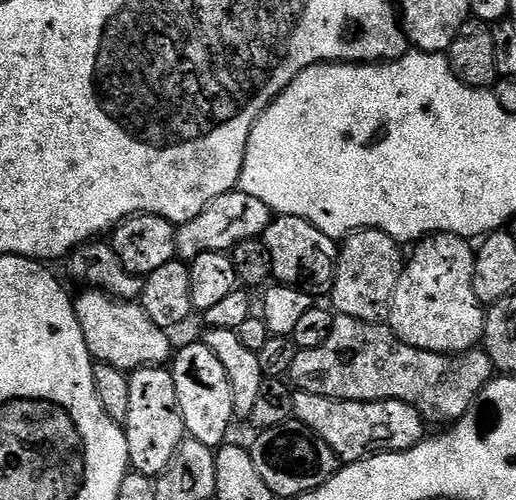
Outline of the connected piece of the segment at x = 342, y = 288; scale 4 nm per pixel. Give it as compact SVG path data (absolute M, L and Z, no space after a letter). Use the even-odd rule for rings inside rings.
M359 229L356 233L351 233L349 237L341 242L338 251L338 266L334 283L329 290L328 296L334 300L332 309L335 314L361 321L385 322L390 315L390 304L392 295L396 291L396 283L402 274L404 264L404 253L400 250L399 242L393 241L384 231L379 229Z

